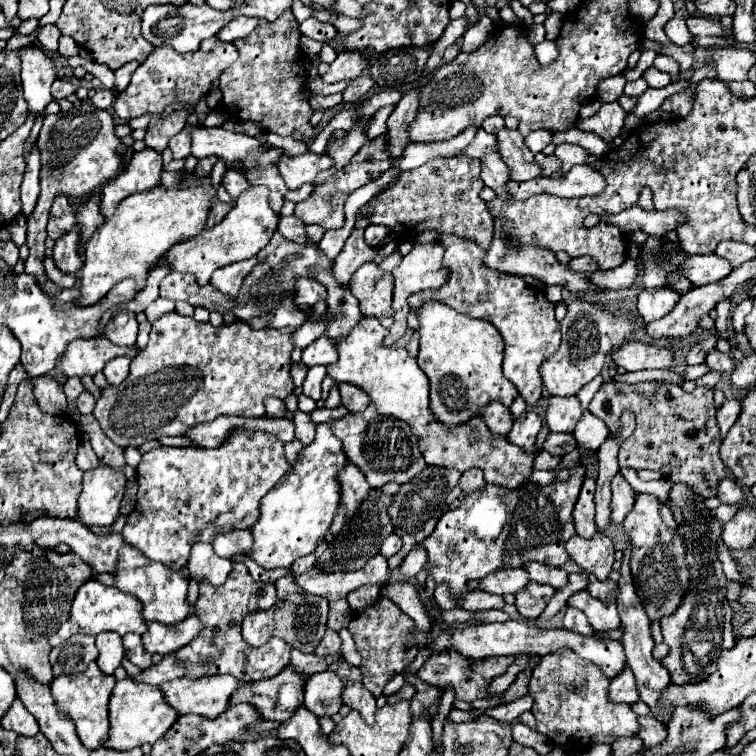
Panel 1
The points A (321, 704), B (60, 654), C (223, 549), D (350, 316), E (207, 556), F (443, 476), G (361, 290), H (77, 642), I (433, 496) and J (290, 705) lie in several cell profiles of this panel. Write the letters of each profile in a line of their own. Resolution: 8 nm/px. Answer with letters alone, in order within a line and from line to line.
A
B H
C
D
E
F I
G
J

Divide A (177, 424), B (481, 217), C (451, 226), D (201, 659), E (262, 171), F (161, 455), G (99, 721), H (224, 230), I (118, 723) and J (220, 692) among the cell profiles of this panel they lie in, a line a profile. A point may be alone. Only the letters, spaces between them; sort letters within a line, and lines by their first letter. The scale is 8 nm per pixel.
A
B C
D
E
F
G
H
I
J

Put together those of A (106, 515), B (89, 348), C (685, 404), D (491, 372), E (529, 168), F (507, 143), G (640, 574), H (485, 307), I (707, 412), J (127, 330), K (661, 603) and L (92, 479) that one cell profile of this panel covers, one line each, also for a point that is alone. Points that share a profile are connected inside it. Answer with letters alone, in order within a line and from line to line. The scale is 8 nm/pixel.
A L
B
C I
D
E F
G K
H
J

